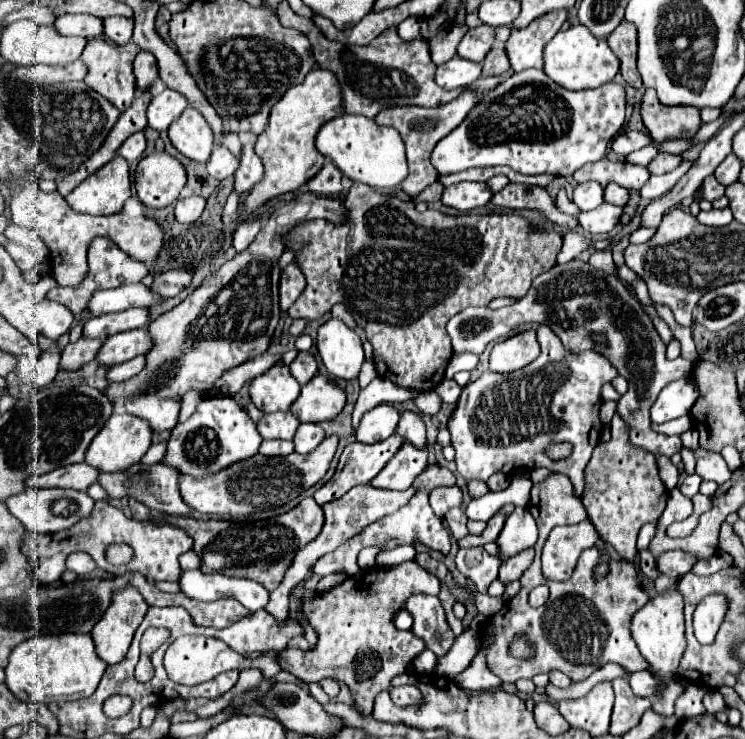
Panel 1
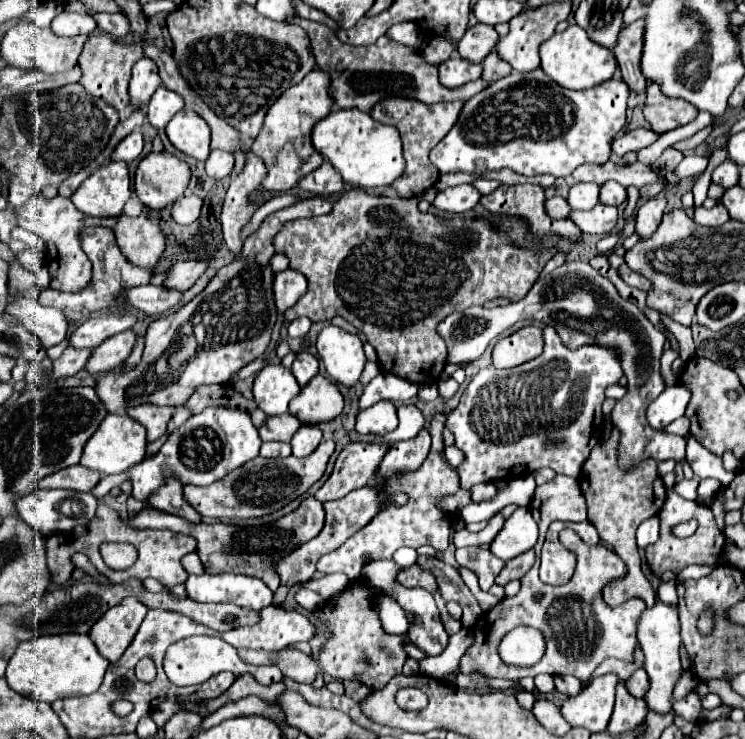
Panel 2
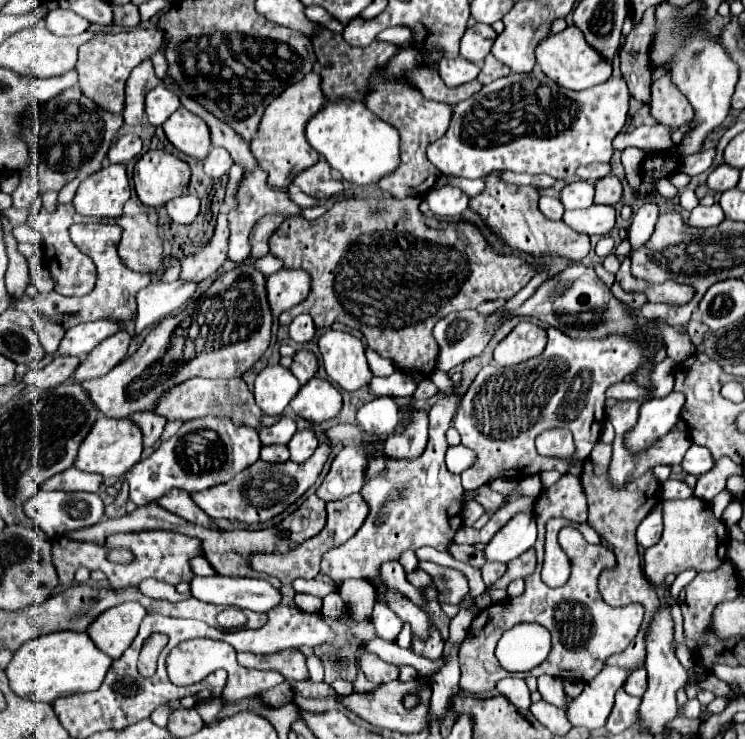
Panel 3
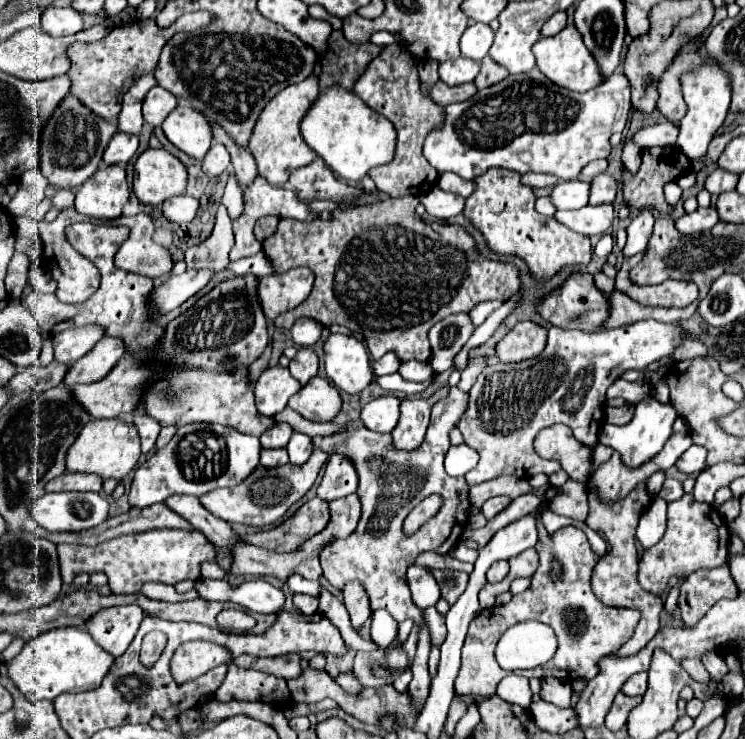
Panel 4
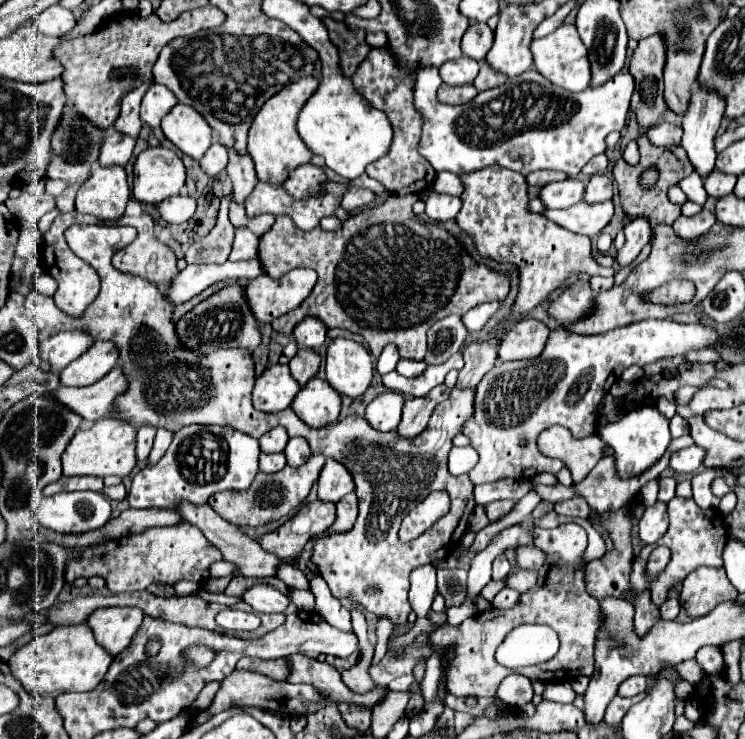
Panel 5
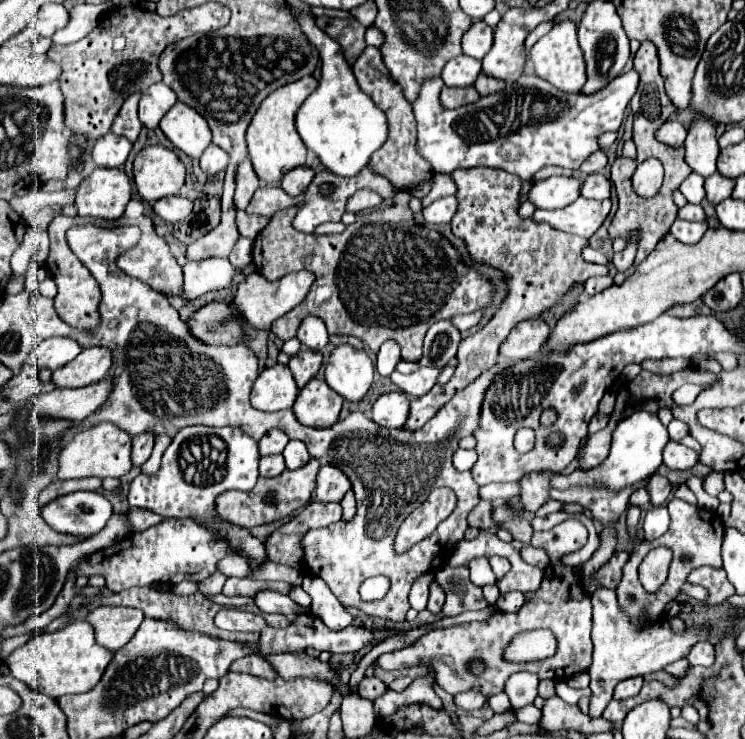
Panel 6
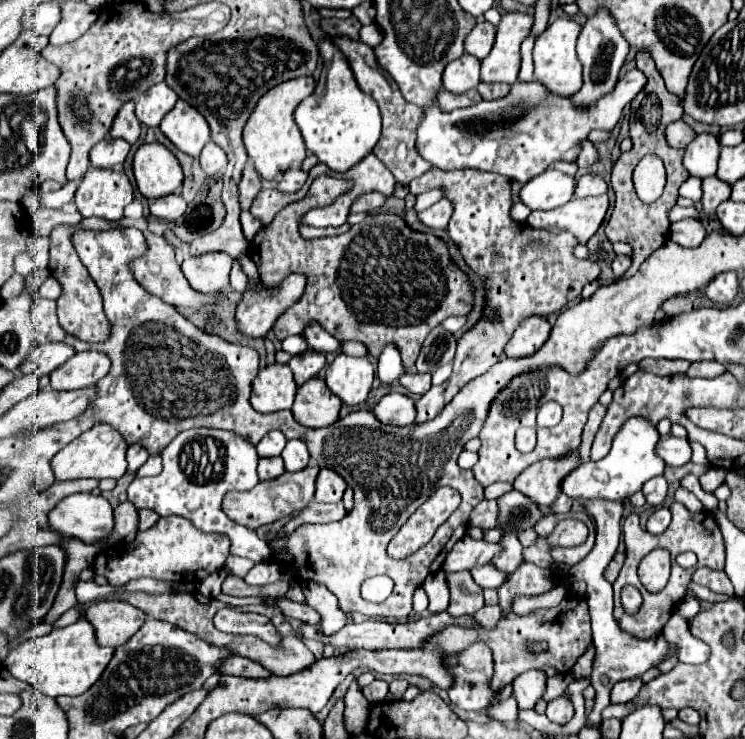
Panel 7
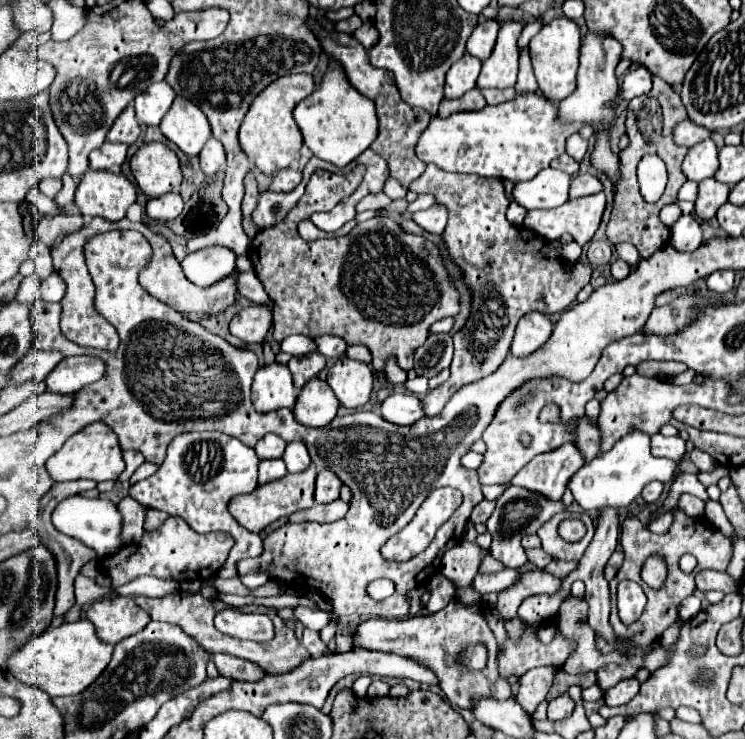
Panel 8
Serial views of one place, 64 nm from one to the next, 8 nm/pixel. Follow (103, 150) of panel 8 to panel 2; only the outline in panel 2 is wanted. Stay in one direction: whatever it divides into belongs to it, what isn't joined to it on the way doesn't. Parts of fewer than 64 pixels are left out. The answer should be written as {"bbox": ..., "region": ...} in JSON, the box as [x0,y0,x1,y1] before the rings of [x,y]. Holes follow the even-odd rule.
{"bbox":[112,132,144,162],"region":[[[132,132],[132,134],[128,134],[118,146],[116,146],[116,150],[112,152],[112,160],[124,160],[124,162],[132,162],[132,160],[136,160],[140,154],[142,154],[142,146],[144,146],[144,142],[142,142],[142,132]]]}

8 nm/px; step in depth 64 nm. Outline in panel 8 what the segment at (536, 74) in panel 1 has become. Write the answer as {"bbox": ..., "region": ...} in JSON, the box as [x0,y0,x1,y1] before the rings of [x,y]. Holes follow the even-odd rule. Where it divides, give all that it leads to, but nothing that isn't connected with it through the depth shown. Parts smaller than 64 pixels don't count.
{"bbox":[416,66,652,182],"region":[[[636,66],[632,72],[628,72],[618,88],[618,96],[614,100],[614,106],[618,106],[622,100],[636,98],[640,94],[646,94],[652,88],[650,72],[644,66]],[[524,92],[516,94],[510,102],[498,106],[484,106],[476,112],[456,112],[448,118],[432,116],[428,128],[420,134],[416,144],[416,156],[426,164],[436,164],[446,172],[464,172],[464,174],[480,174],[480,176],[496,176],[502,180],[524,182],[534,178],[540,170],[548,168],[554,158],[566,152],[568,136],[576,134],[584,122],[564,124],[558,118],[558,104],[546,100],[540,92]]]}

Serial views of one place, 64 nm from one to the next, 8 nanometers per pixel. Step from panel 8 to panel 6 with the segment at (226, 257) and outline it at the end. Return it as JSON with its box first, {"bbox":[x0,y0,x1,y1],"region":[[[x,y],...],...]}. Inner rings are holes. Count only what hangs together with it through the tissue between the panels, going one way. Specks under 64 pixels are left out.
{"bbox":[182,258,236,300],"region":[[[208,258],[200,262],[186,262],[182,300],[194,300],[206,292],[226,288],[236,274],[236,268],[226,258]]]}

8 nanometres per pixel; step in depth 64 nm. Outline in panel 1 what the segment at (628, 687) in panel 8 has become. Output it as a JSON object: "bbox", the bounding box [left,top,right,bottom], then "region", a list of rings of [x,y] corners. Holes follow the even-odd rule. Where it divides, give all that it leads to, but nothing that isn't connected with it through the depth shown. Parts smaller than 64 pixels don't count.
{"bbox":[628,670,660,698],"region":[[[650,670],[630,674],[628,682],[636,696],[646,696],[646,698],[652,698],[656,694],[656,688],[660,688],[660,680],[656,680],[656,676],[652,676]]]}

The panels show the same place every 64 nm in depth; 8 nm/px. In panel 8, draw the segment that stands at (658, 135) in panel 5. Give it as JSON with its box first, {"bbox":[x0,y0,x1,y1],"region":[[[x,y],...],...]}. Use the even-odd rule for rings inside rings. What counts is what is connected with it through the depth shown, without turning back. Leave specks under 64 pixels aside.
{"bbox":[672,120,710,146],"region":[[[684,120],[684,122],[676,124],[672,134],[674,134],[674,144],[678,144],[678,146],[694,146],[694,144],[698,144],[704,138],[710,136],[710,132],[706,128],[696,126],[690,120]]]}

